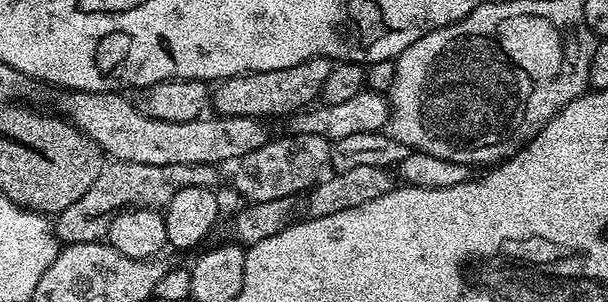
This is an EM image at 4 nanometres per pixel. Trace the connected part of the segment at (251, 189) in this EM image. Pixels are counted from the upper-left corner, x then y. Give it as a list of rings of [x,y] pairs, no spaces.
[[[291,133],[286,136],[276,136],[257,147],[257,151],[249,151],[249,155],[239,158],[234,166],[235,189],[244,197],[244,202],[268,201],[306,194],[307,190],[320,180],[324,172],[322,169],[328,168],[331,160],[330,141],[326,141],[321,135]]]

